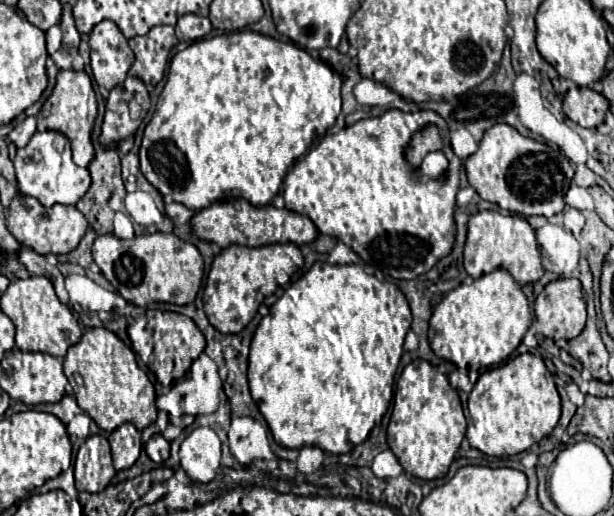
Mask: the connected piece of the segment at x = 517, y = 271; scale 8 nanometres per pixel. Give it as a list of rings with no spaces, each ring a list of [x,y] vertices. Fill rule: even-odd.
[[[484,210],[470,218],[468,240],[464,248],[464,268],[472,278],[480,278],[482,274],[488,274],[496,268],[504,268],[518,284],[536,282],[544,274],[538,242],[526,218],[502,216],[494,210]]]

